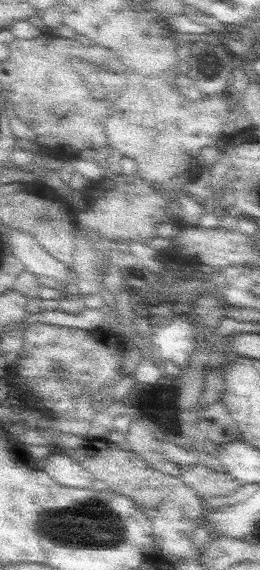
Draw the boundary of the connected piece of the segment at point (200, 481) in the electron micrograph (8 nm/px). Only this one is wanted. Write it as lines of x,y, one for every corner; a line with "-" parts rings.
205,463
180,467
180,469
180,477
207,502
214,497
228,497
242,487
225,469
214,471

